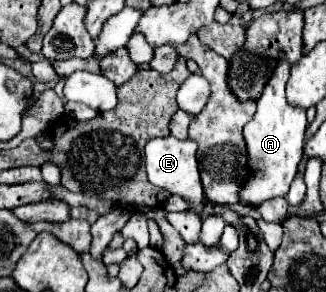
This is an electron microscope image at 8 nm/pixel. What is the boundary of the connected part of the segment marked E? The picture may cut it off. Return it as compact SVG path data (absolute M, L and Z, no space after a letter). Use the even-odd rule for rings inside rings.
M172 136L152 138L144 148L144 158L146 158L148 180L158 188L168 190L170 194L182 196L188 202L190 210L194 214L200 214L206 208L206 198L204 198L204 188L200 182L200 174L198 174L196 150L198 150L198 146L192 140L178 140Z

